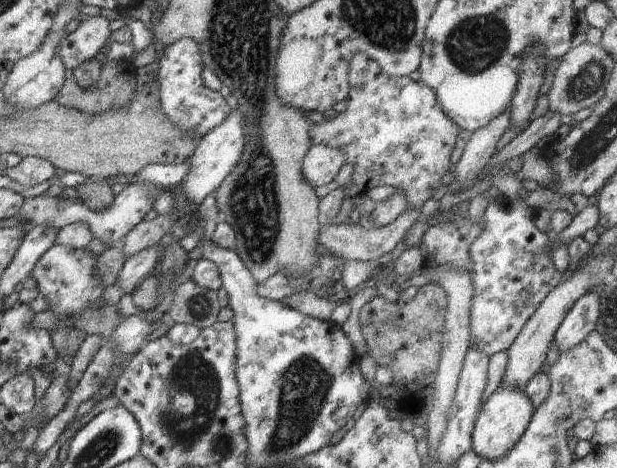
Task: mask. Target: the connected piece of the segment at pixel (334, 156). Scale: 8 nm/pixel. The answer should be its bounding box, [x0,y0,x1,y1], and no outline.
[302,146,346,188]

